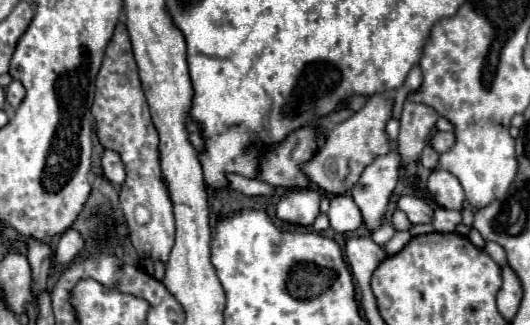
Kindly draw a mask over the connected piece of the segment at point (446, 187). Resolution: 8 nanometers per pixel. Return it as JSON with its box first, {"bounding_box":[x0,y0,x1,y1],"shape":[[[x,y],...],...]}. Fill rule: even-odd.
{"bounding_box":[428,169,464,209],"shape":[[[434,169],[428,177],[428,193],[434,201],[438,201],[444,209],[462,209],[464,203],[464,189],[460,181],[444,169]]]}

